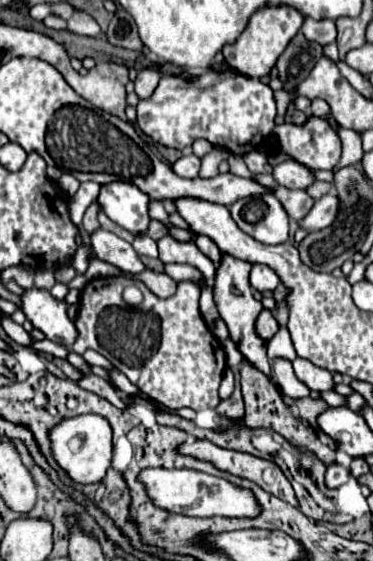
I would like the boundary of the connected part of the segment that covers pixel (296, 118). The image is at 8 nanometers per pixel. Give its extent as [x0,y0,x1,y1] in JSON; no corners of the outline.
[285,98,309,124]

